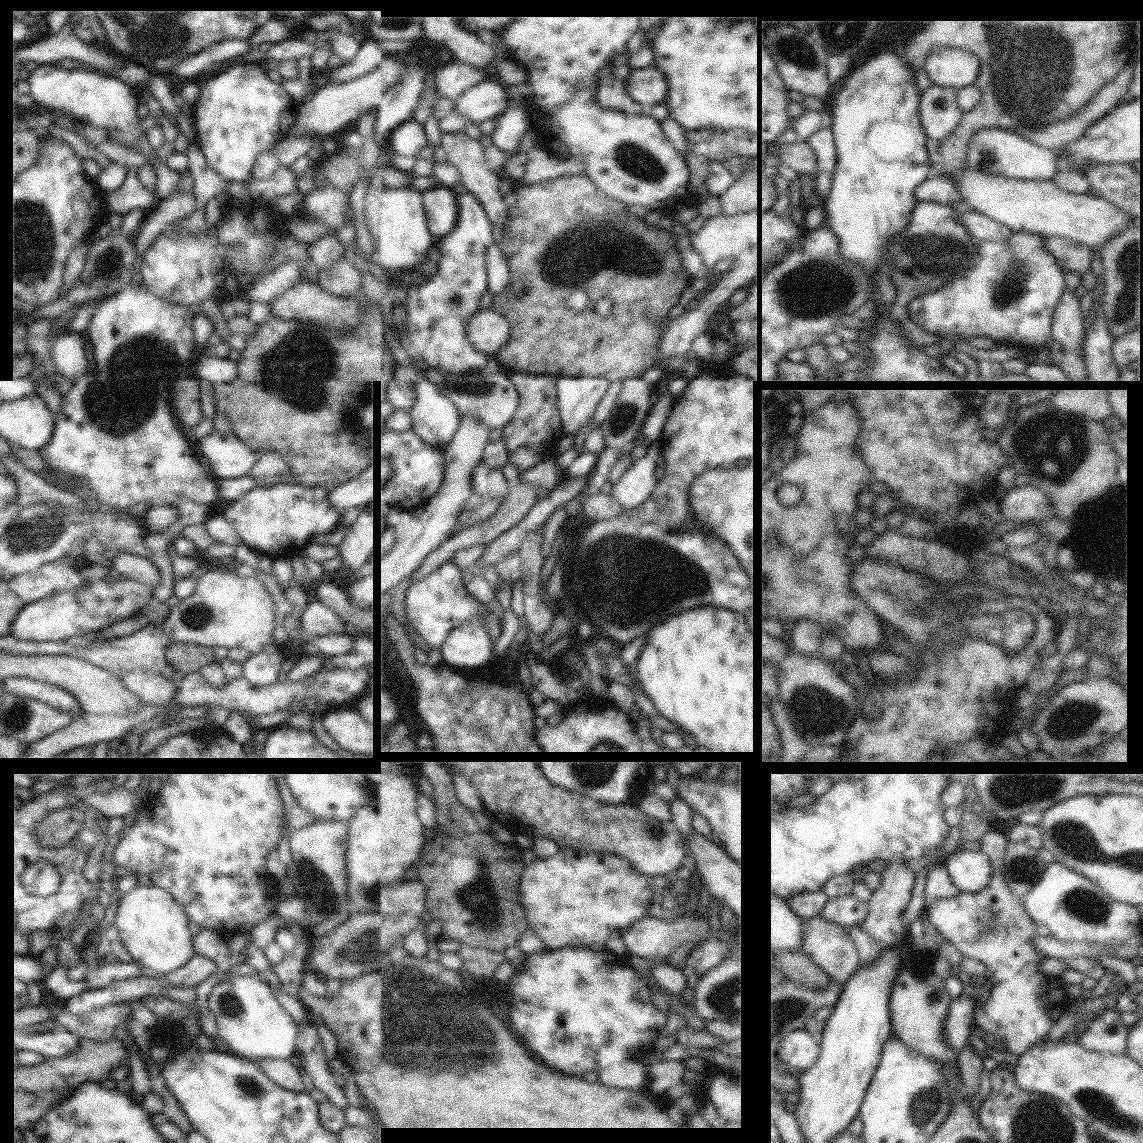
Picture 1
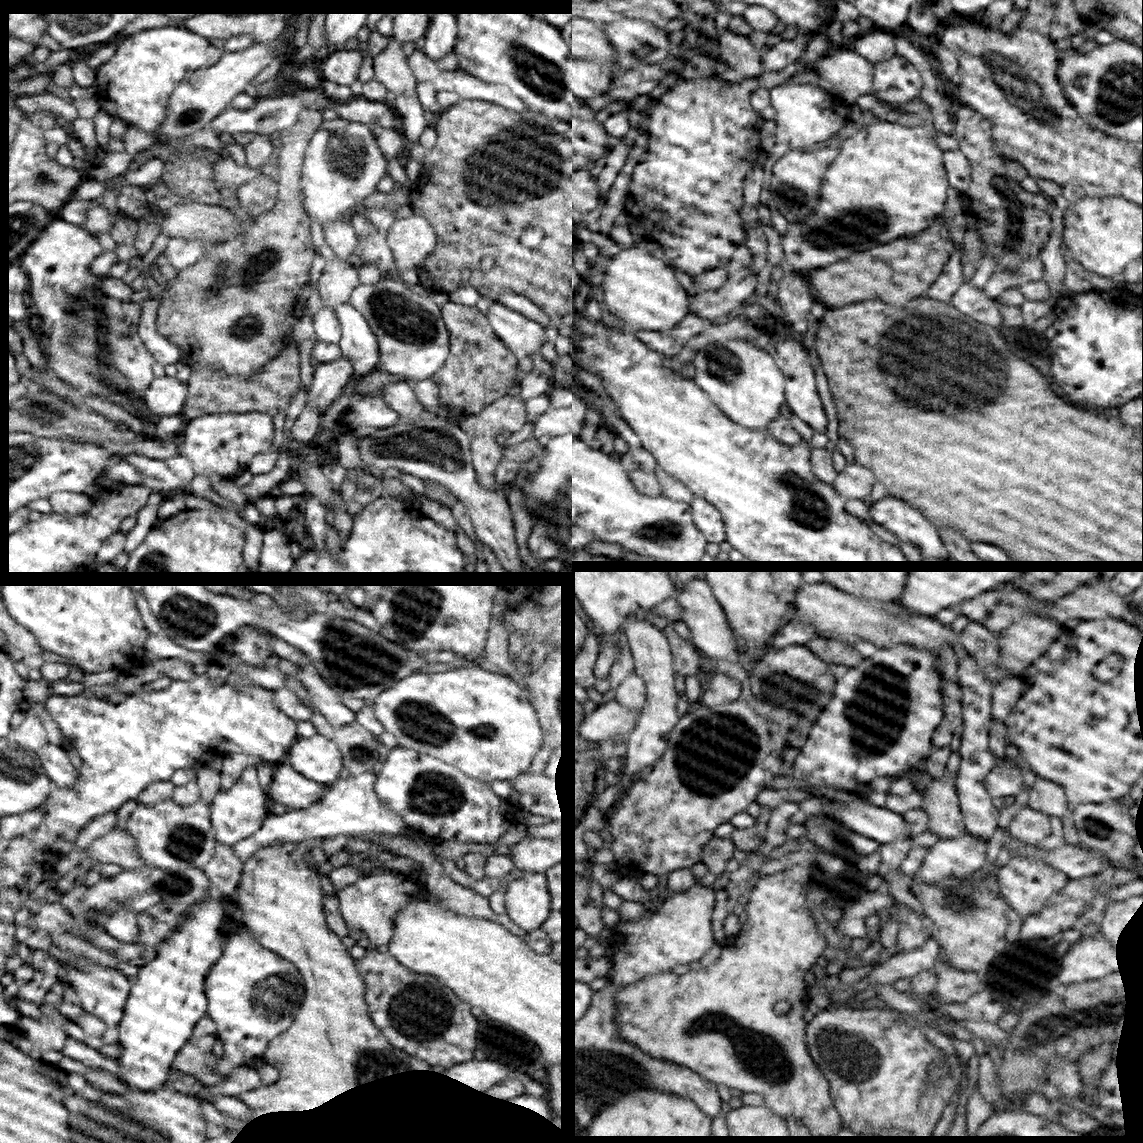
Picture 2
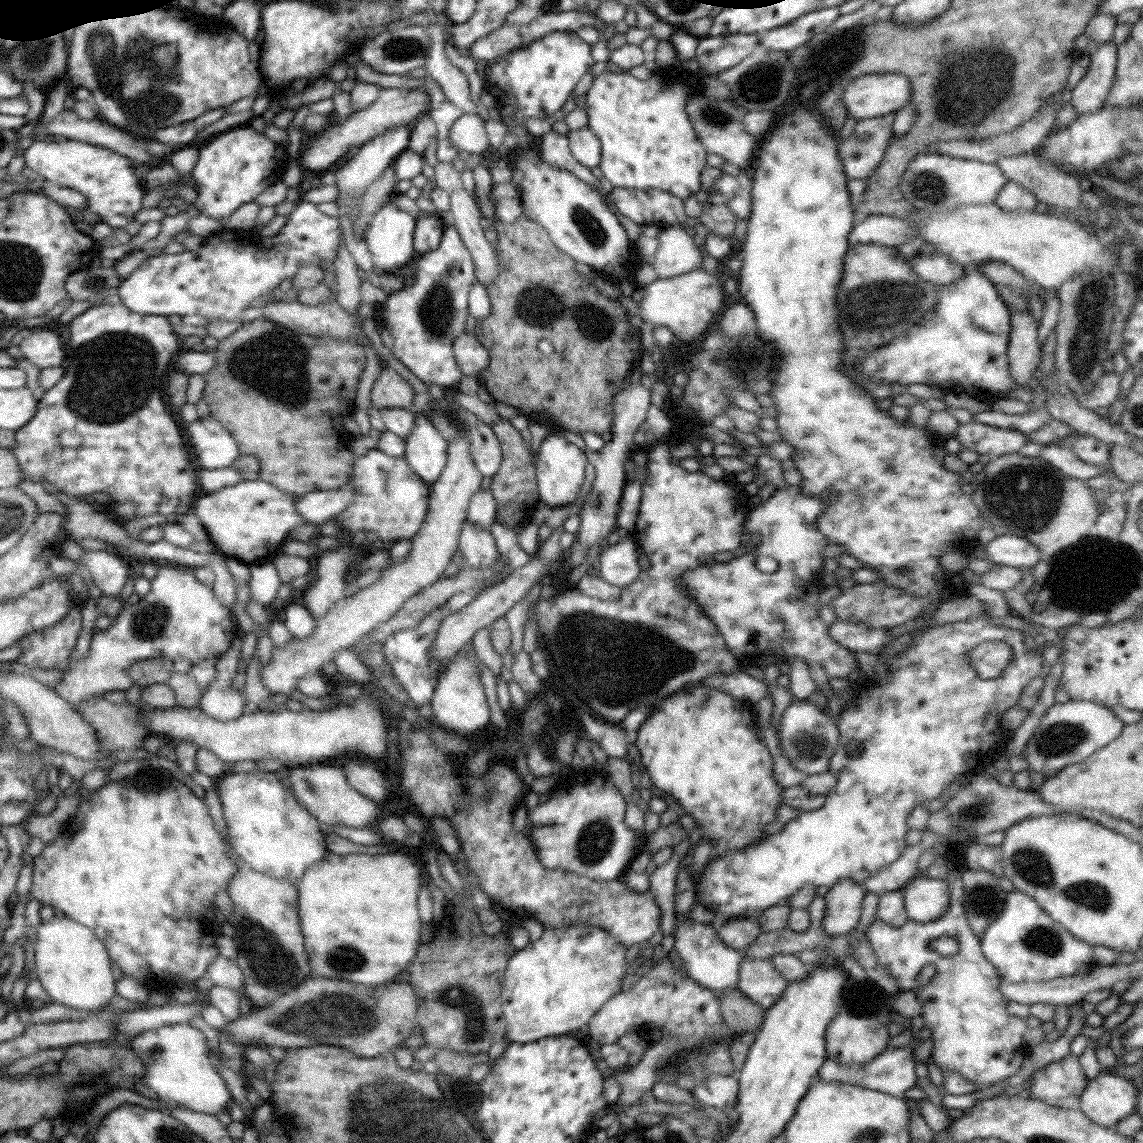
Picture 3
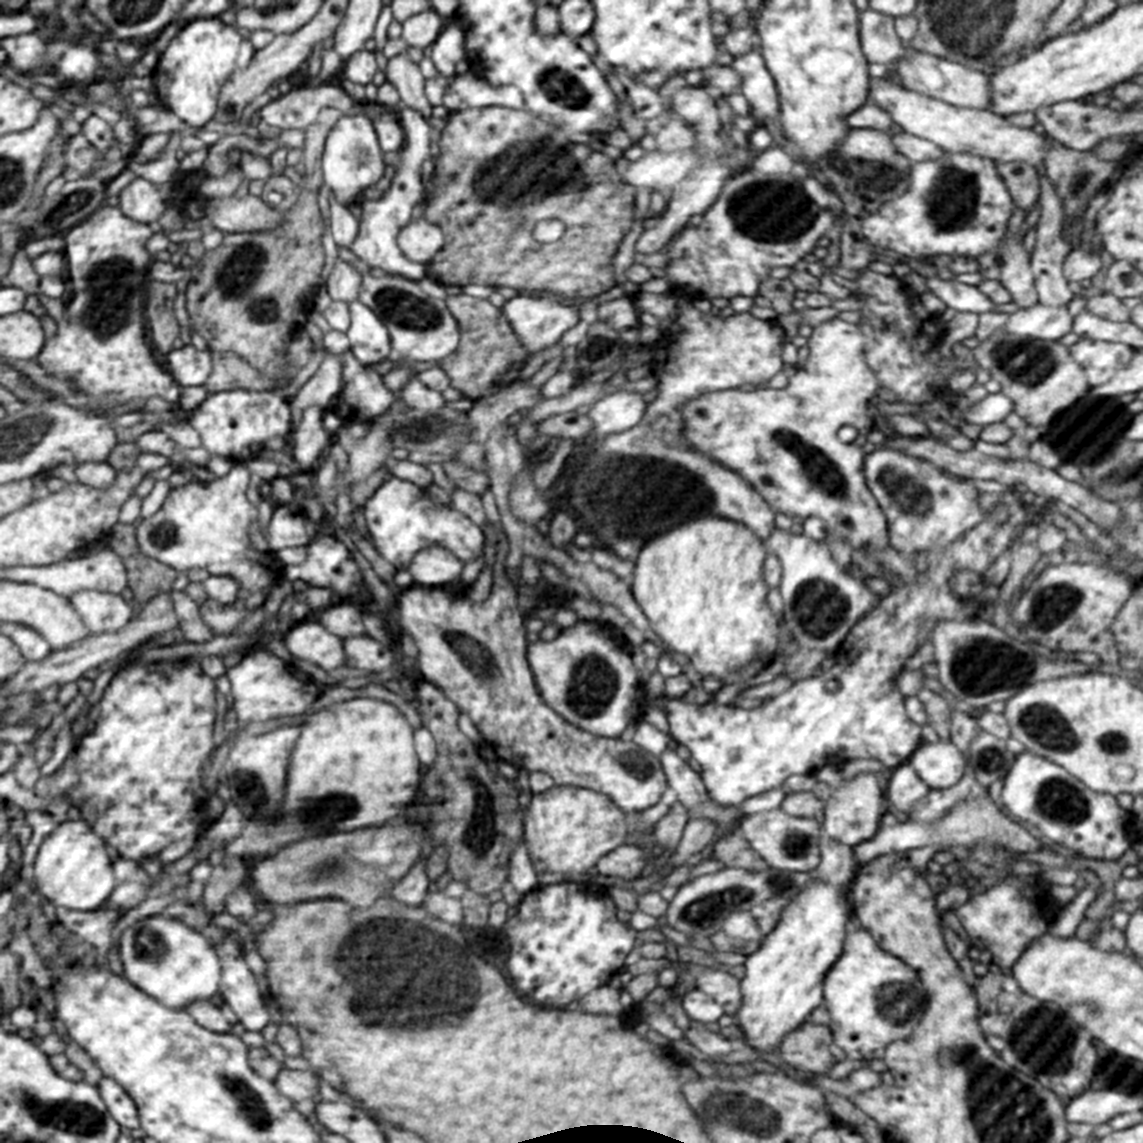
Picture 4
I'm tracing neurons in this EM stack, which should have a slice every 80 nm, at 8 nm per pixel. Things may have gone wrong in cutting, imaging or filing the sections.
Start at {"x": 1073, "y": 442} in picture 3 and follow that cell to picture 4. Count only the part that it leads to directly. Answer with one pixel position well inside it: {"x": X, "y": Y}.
{"x": 1089, "y": 326}

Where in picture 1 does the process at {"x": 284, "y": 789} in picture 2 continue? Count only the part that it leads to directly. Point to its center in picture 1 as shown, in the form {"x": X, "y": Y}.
{"x": 939, "y": 885}

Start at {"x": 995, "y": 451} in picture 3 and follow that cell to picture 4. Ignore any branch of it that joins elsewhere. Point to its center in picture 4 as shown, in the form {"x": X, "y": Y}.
{"x": 965, "y": 298}

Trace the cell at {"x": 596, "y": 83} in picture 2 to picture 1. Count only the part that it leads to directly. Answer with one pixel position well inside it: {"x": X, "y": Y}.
{"x": 57, "y": 696}

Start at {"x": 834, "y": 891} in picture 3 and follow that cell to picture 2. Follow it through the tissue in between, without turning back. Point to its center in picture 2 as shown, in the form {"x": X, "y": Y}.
{"x": 236, "y": 814}

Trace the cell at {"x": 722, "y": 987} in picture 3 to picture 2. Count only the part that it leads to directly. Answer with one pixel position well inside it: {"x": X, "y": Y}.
{"x": 54, "y": 760}

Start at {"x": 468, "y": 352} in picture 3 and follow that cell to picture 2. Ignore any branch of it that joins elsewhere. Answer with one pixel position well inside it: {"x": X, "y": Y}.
{"x": 413, "y": 239}

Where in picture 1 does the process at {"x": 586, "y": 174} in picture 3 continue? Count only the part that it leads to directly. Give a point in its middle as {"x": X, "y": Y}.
{"x": 611, "y": 93}

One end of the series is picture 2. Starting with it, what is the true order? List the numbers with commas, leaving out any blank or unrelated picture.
2, 4, 1, 3

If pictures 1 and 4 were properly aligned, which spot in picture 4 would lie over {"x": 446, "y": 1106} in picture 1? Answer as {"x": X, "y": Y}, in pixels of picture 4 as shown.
{"x": 438, "y": 1068}

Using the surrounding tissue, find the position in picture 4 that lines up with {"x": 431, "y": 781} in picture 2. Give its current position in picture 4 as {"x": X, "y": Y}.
{"x": 1053, "y": 794}

